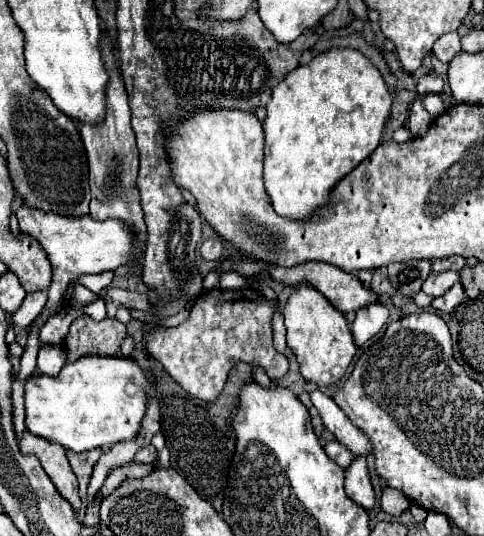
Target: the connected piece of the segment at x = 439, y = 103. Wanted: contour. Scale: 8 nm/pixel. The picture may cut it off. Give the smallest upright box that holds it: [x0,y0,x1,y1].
[424,94,444,118]

